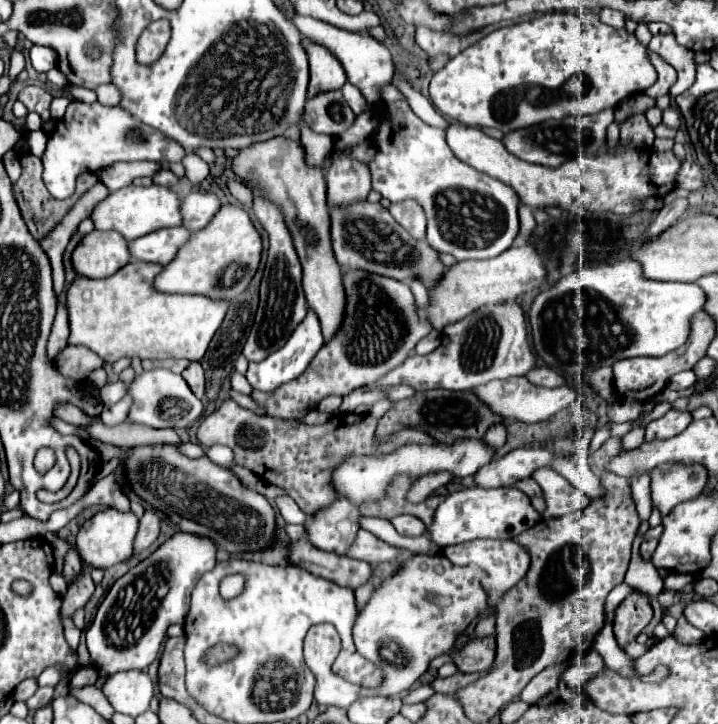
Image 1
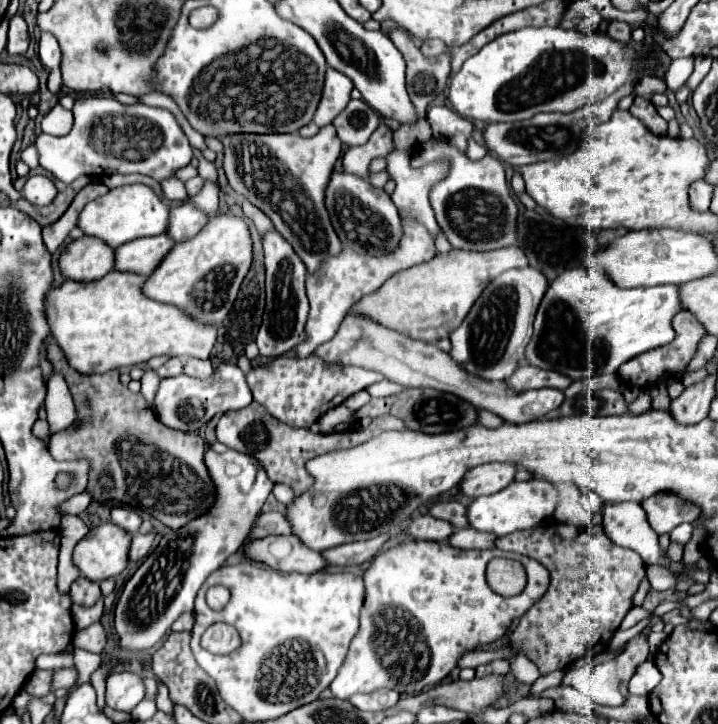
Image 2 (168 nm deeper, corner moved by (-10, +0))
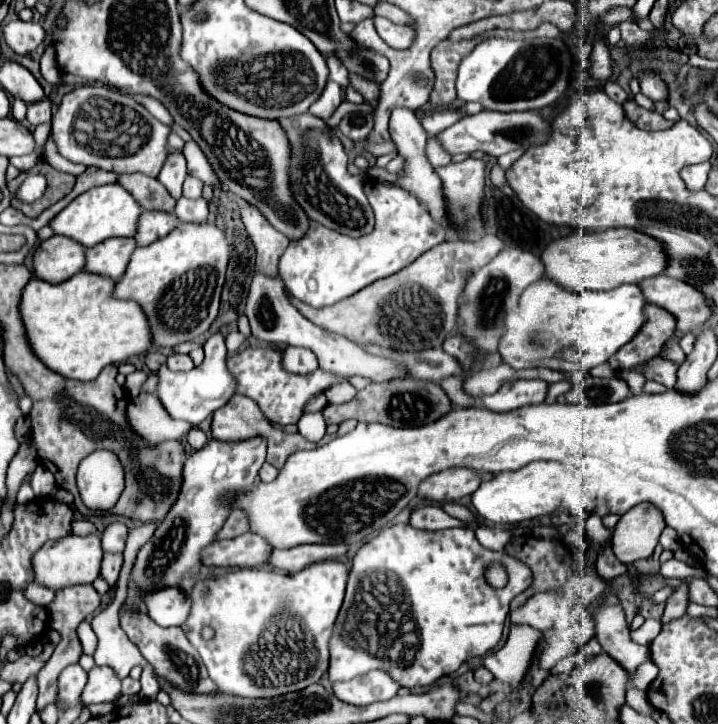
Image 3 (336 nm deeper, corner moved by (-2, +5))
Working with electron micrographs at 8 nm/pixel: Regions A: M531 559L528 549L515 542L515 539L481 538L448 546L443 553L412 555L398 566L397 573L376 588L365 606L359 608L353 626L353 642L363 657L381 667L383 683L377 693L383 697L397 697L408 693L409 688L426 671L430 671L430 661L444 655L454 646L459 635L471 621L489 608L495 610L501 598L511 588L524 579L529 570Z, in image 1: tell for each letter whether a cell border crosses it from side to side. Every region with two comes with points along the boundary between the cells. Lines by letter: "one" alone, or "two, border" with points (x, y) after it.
A: two, border (443, 553), (456, 565), (470, 564), (481, 571), (483, 575), (480, 584), (489, 607)

